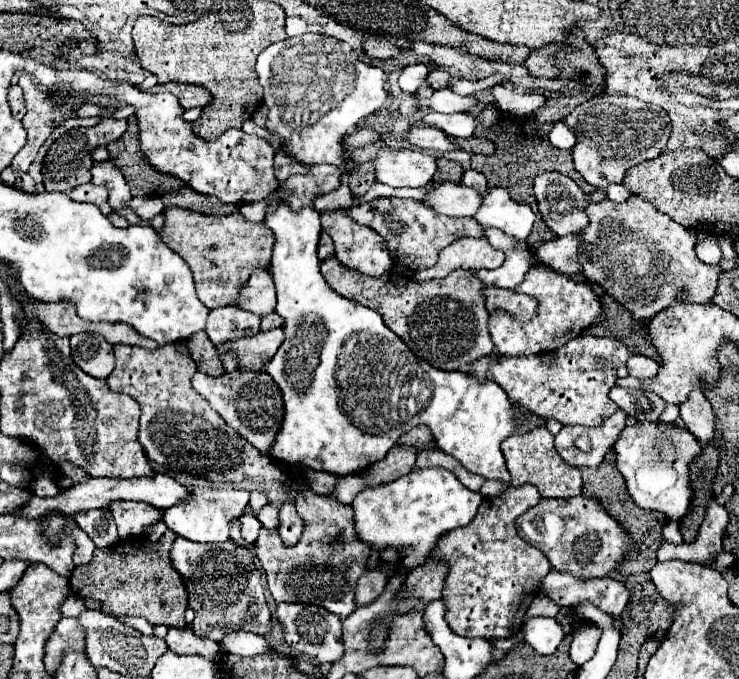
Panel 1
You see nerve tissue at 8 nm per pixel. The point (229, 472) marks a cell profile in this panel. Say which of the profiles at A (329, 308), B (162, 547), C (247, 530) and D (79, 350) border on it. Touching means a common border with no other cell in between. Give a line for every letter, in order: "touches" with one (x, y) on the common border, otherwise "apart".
A: touches (279, 461)
B: apart
C: apart
D: touches (114, 361)

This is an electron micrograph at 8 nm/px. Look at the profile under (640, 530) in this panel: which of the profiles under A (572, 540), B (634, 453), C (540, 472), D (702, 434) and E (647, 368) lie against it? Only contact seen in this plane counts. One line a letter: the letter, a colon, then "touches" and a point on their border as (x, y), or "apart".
A: touches (612, 517)
B: touches (628, 492)
C: touches (581, 478)
D: apart
E: apart

